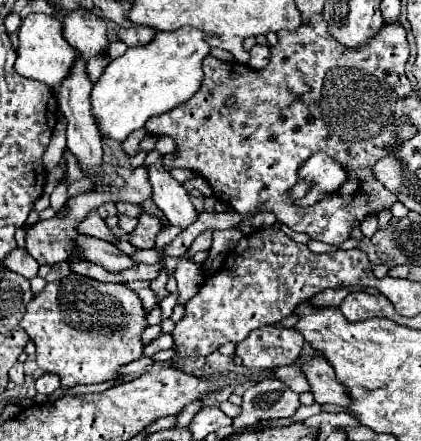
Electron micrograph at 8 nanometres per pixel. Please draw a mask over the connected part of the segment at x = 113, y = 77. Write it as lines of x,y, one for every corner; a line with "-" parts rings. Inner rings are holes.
182,27
178,31
166,31
166,33
158,33
154,37
152,43
144,45
144,47
130,47
122,57
114,59
102,73
102,77
98,79
98,83
92,89
90,101
92,101
92,117
96,119
96,127
98,131
108,137
114,139
118,143
126,141
126,137
138,129
144,127
144,123
160,113
166,113
170,109
174,109
176,105
180,105
182,101
188,101
202,85
202,69
200,69
200,61
202,57
206,57
210,51
210,45
204,39
204,33
192,27

